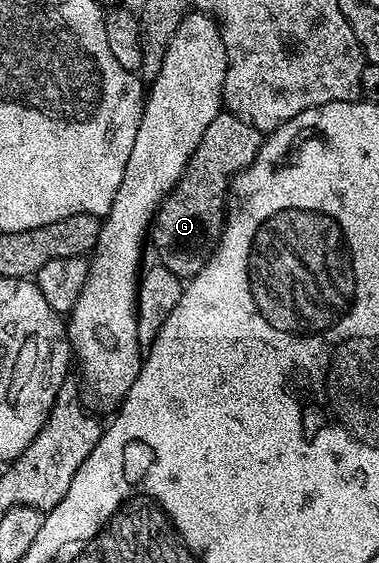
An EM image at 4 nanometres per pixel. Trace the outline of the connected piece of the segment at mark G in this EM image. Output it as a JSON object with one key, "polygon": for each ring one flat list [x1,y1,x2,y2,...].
{"polygon":[[223,110,216,118,212,118,212,123,208,126,204,138,200,138,200,146,196,146,182,179,174,190,167,194,166,199,158,208,157,216,152,221,152,244,154,240,155,246,158,247,157,259,168,270,172,270,172,274,192,278,200,274,200,270,204,270,204,266,210,260,210,255,218,246,218,240,222,236,222,227,226,224,230,185,234,177,254,161,254,153,260,150,263,139,263,133,252,131,249,124,245,124,239,116,235,116,229,110]]}

